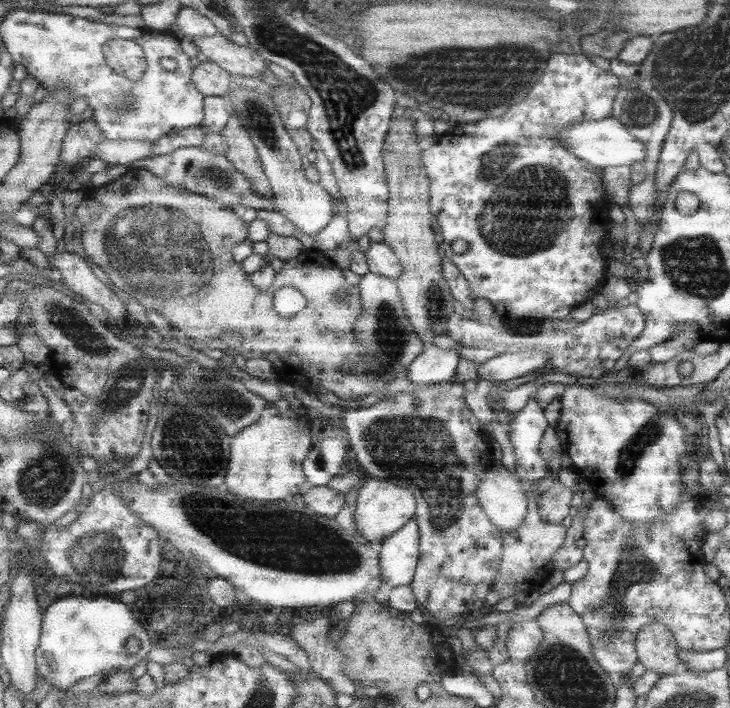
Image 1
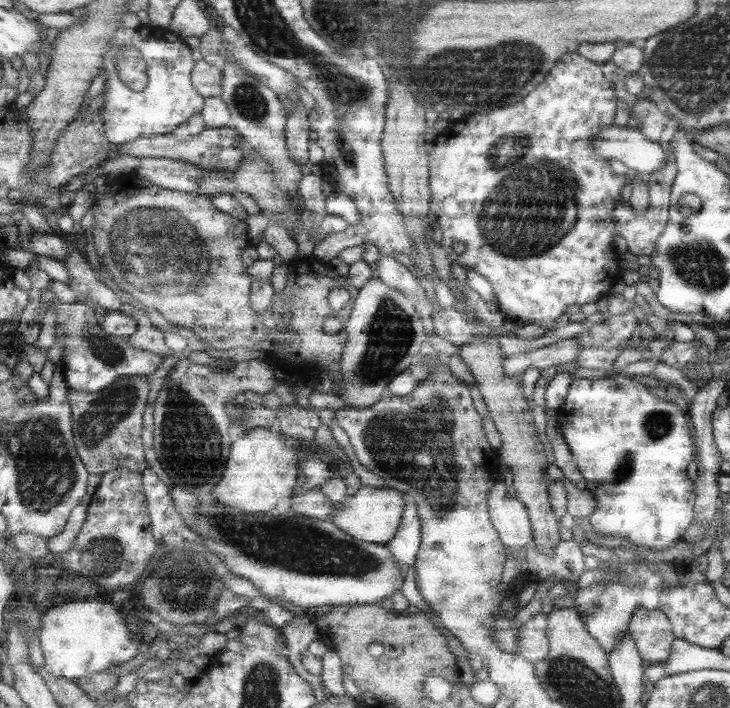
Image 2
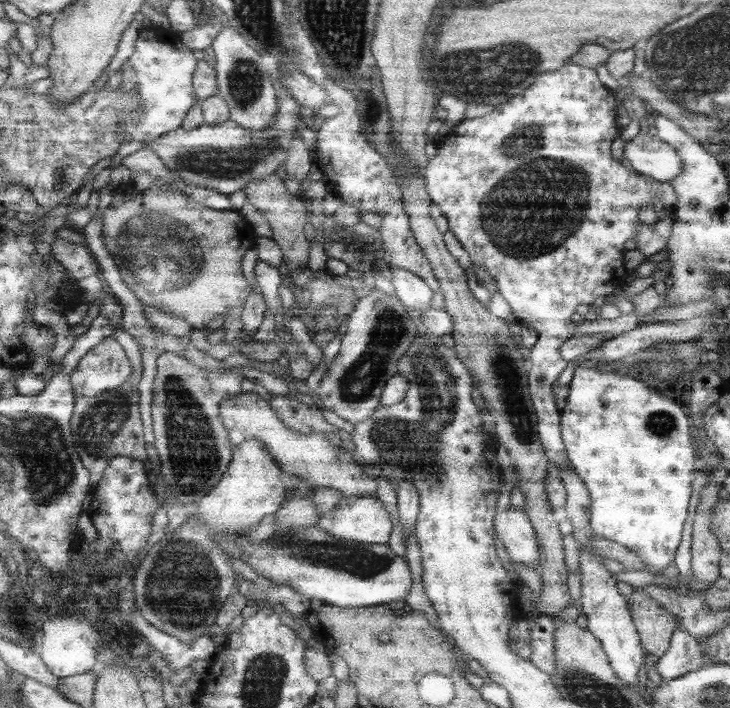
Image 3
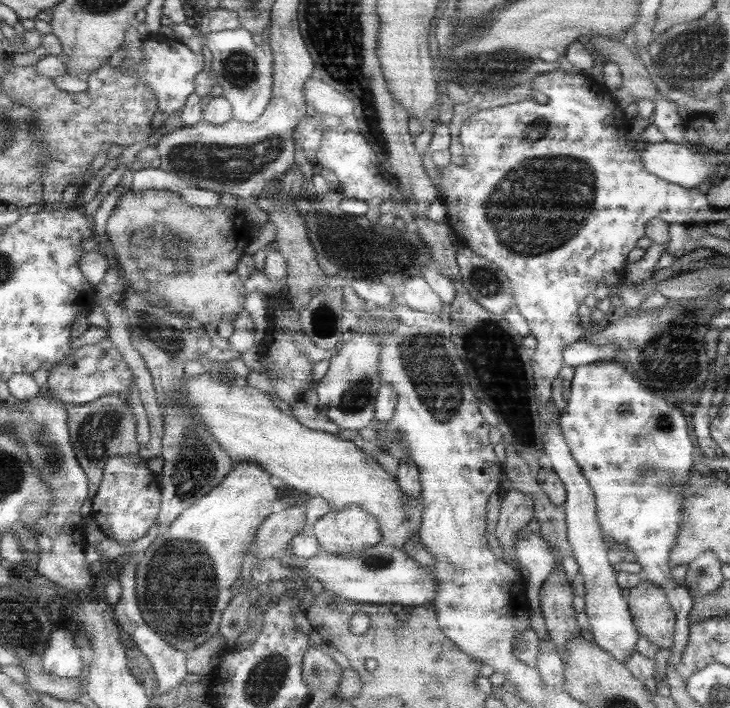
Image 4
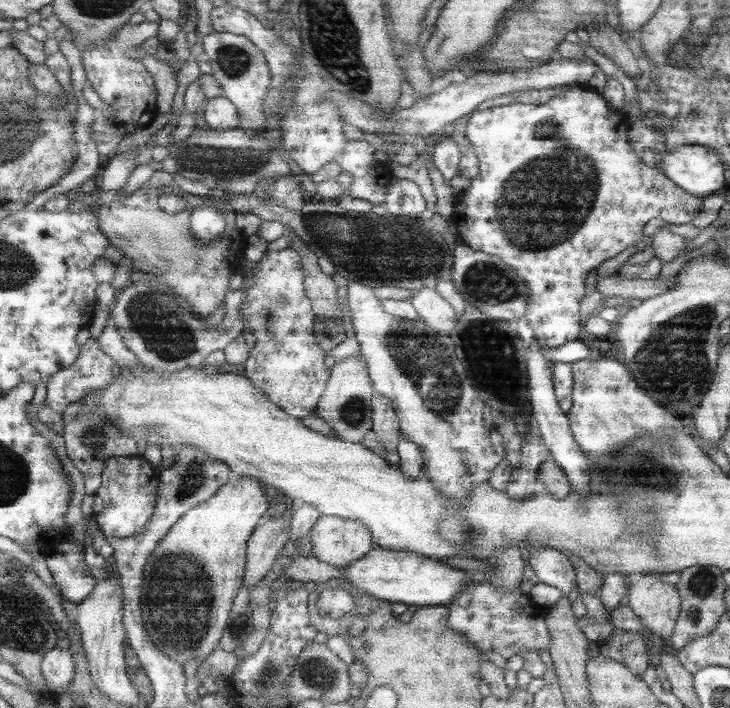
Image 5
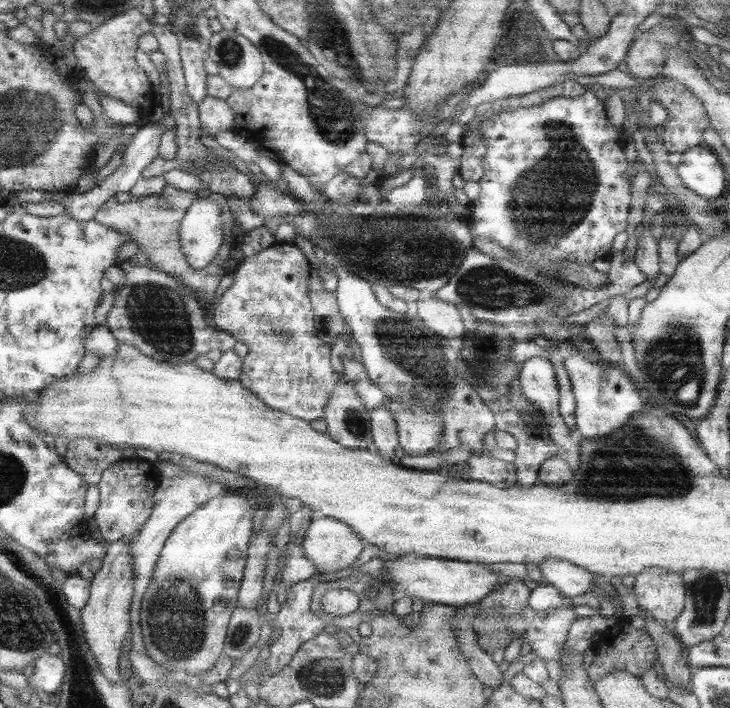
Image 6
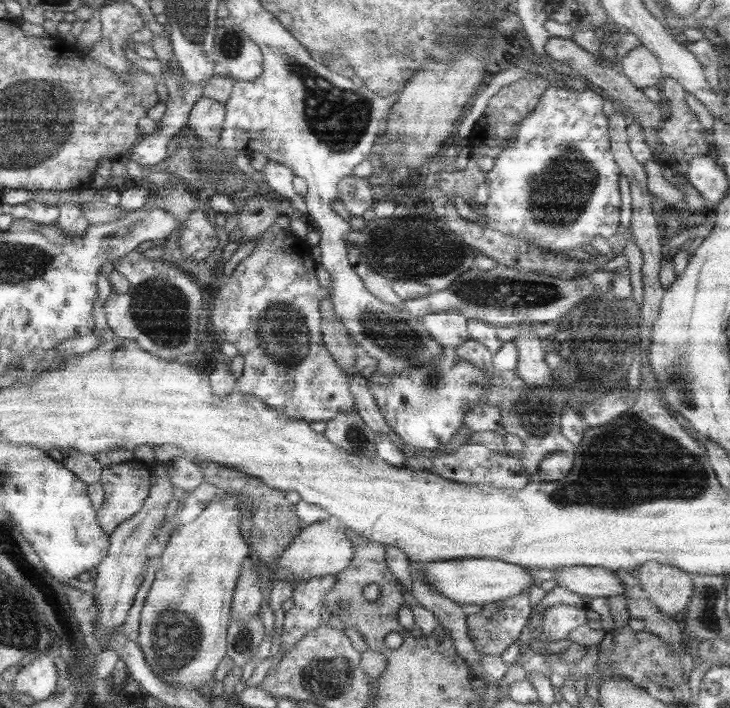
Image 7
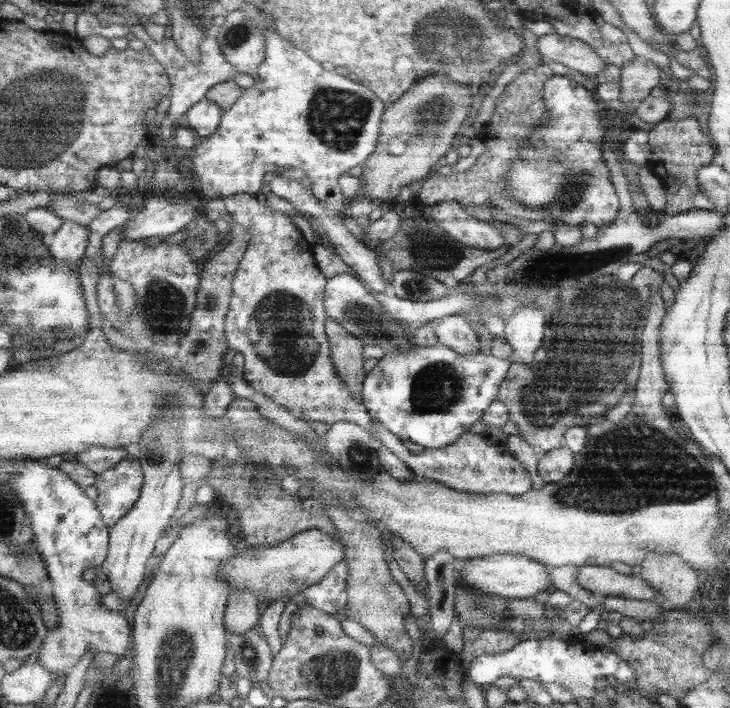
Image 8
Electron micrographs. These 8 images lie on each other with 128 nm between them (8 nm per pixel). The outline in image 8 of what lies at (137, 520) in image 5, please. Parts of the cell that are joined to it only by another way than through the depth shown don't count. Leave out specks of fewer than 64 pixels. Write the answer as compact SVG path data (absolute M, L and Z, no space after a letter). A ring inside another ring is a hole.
M127 458L98 475L96 498L104 522L111 529L140 500L144 472L138 458Z

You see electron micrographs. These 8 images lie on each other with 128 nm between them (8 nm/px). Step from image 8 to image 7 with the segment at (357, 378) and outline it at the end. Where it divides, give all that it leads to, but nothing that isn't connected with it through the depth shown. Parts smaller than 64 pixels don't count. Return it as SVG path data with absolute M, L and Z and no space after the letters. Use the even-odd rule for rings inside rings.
M331 301L320 302L320 331L324 347L342 370L354 365L358 346L333 312Z

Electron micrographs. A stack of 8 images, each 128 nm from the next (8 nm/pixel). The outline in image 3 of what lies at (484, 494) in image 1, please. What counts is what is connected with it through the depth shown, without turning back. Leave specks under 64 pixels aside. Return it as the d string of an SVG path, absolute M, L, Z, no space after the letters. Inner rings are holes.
M514 508L495 513L492 522L494 532L503 544L511 563L538 568L538 546L535 531L528 516Z

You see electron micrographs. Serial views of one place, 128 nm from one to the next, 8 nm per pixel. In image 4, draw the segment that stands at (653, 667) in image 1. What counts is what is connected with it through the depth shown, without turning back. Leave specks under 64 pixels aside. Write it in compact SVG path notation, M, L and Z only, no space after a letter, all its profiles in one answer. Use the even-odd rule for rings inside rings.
M640 580L626 594L627 610L637 627L637 634L653 643L659 650L673 644L675 614L663 591L653 582Z

